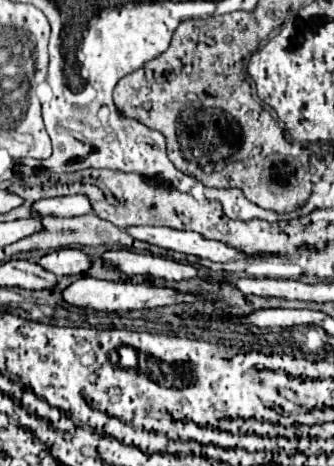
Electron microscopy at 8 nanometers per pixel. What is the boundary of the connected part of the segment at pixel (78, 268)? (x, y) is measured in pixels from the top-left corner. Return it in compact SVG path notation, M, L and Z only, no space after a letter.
M59 248L55 252L49 252L35 260L43 270L53 272L55 276L67 276L67 274L79 274L89 268L89 258L75 248Z

